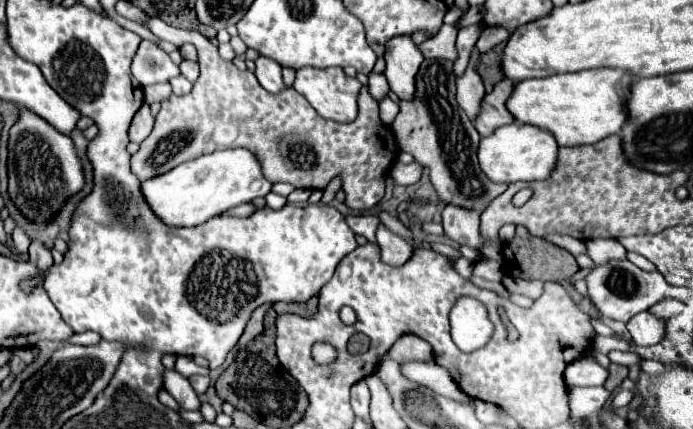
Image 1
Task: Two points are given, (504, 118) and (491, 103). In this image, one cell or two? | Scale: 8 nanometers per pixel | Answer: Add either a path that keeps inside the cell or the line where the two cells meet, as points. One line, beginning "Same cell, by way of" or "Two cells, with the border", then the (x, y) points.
Same cell, by way of (500, 107)

